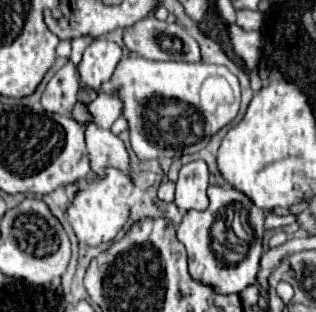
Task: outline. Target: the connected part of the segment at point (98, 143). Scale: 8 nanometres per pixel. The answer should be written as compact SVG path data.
M77 102L71 110L71 118L85 122L85 142L91 158L91 170L97 176L103 176L105 168L119 168L129 174L129 154L119 136L111 130L103 130L93 122L91 112L83 102Z

